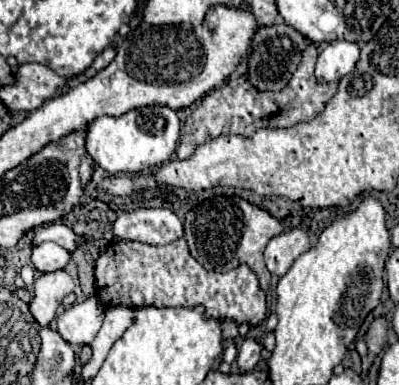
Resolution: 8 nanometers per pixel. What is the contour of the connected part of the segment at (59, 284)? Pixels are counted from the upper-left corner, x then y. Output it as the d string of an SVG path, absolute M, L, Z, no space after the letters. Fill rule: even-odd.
M63 269L37 277L33 283L35 295L29 305L31 315L37 319L37 323L47 327L53 321L63 297L73 293L73 289L75 289L75 281ZM35 289L37 289L37 293L35 293Z

